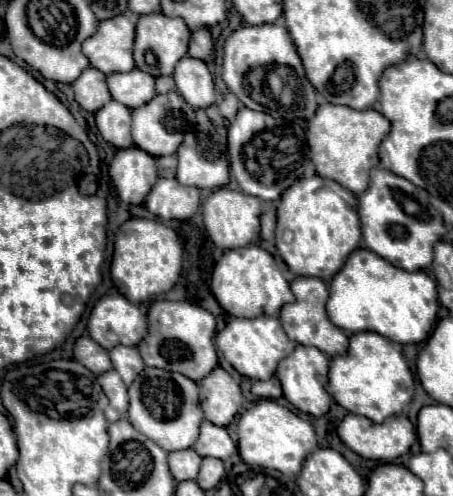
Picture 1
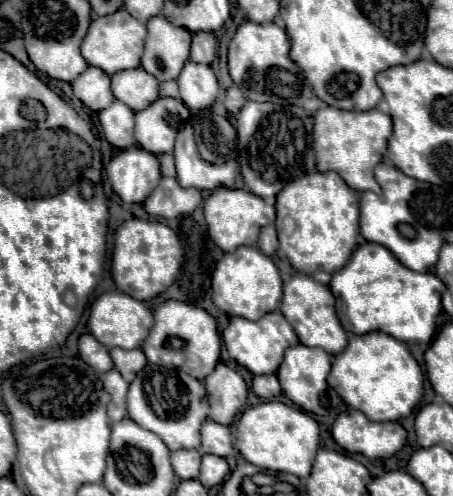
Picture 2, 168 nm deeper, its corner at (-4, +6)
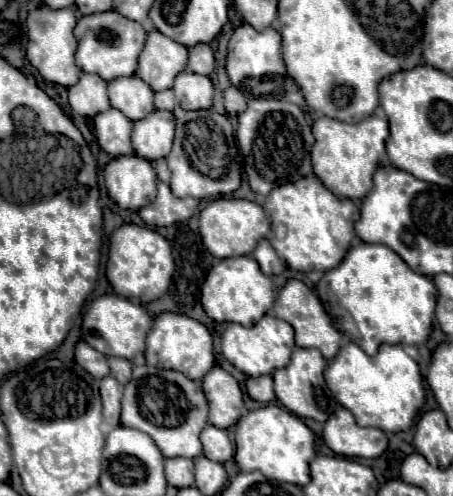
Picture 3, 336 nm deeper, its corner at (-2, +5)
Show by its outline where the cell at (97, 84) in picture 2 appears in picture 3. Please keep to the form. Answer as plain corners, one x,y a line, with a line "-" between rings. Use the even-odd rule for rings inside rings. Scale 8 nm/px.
83,73
79,83
69,89
69,105
77,115
95,117
111,109
107,97
107,81
99,75

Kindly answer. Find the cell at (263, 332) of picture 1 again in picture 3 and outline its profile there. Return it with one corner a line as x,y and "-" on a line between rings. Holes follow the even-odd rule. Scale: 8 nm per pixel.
265,315
257,325
253,327
243,327
239,323
229,323
227,329
223,331
221,337
221,351
225,359
239,369
241,373
249,377
261,377
261,375
271,375
275,369
281,369
287,365
291,351
295,349
293,341
293,327
277,317

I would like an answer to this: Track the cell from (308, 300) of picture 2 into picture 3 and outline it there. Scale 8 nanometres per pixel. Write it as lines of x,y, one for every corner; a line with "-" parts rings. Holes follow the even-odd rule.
289,279
287,285
279,291
273,309
275,309
275,317
287,321
295,329
295,345
297,347
315,347
323,353
325,359
335,357
335,353
339,351
339,345
341,345
341,333
331,325
331,319
325,313
321,301
305,283
297,281
297,279

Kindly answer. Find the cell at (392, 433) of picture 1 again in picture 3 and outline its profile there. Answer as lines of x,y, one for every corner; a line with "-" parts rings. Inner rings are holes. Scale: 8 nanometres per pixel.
337,409
323,427
323,441
327,447
343,457
375,459
387,449
387,435
375,427
359,427
353,413

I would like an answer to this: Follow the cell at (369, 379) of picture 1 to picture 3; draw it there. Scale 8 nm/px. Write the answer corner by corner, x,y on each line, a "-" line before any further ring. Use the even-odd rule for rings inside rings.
347,343
324,373
325,383
333,397
347,407
359,425
383,429
385,433
407,431
425,403
425,389
419,365
401,345
382,344
379,353
369,357
359,345

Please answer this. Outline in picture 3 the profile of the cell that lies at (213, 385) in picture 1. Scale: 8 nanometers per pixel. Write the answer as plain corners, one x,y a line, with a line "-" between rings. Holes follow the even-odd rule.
215,365
203,377
202,389
209,401
209,423
219,429
229,429
243,409
243,393
237,379

